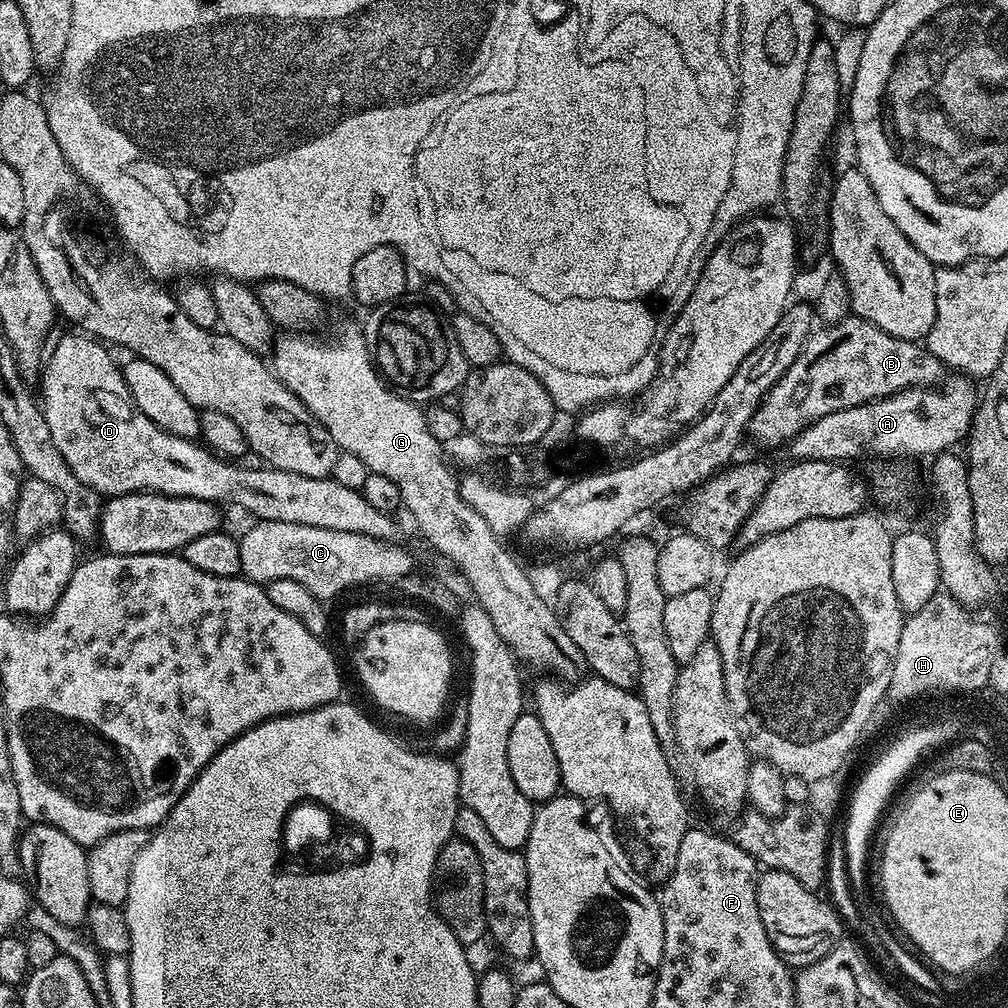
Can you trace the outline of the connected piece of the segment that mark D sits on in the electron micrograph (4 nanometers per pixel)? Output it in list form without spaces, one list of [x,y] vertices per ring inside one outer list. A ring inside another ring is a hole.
[[[87,335],[64,336],[56,345],[51,345],[42,368],[44,396],[42,407],[46,426],[50,426],[50,438],[58,446],[66,466],[86,486],[99,492],[101,497],[125,496],[127,492],[156,492],[159,496],[185,496],[210,500],[217,506],[237,504],[245,508],[257,521],[277,520],[278,522],[298,523],[302,526],[322,527],[327,530],[352,531],[369,535],[370,538],[395,541],[396,524],[391,515],[370,506],[359,488],[342,486],[342,482],[327,476],[306,478],[302,474],[290,474],[290,470],[278,470],[267,466],[247,468],[244,462],[217,456],[203,443],[196,440],[178,438],[150,422],[134,402],[124,381],[121,365],[112,361],[101,341]]]

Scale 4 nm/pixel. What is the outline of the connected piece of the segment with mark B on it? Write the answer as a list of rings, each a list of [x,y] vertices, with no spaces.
[[[849,314],[837,324],[826,324],[808,333],[808,341],[802,346],[798,358],[782,374],[776,385],[768,391],[766,398],[758,406],[754,418],[748,423],[747,435],[756,444],[764,448],[776,448],[787,445],[802,430],[806,430],[818,418],[862,406],[871,400],[880,400],[884,396],[893,396],[907,388],[931,388],[945,379],[944,363],[923,344],[914,340],[903,340],[886,334],[878,326],[863,320],[861,316]]]

